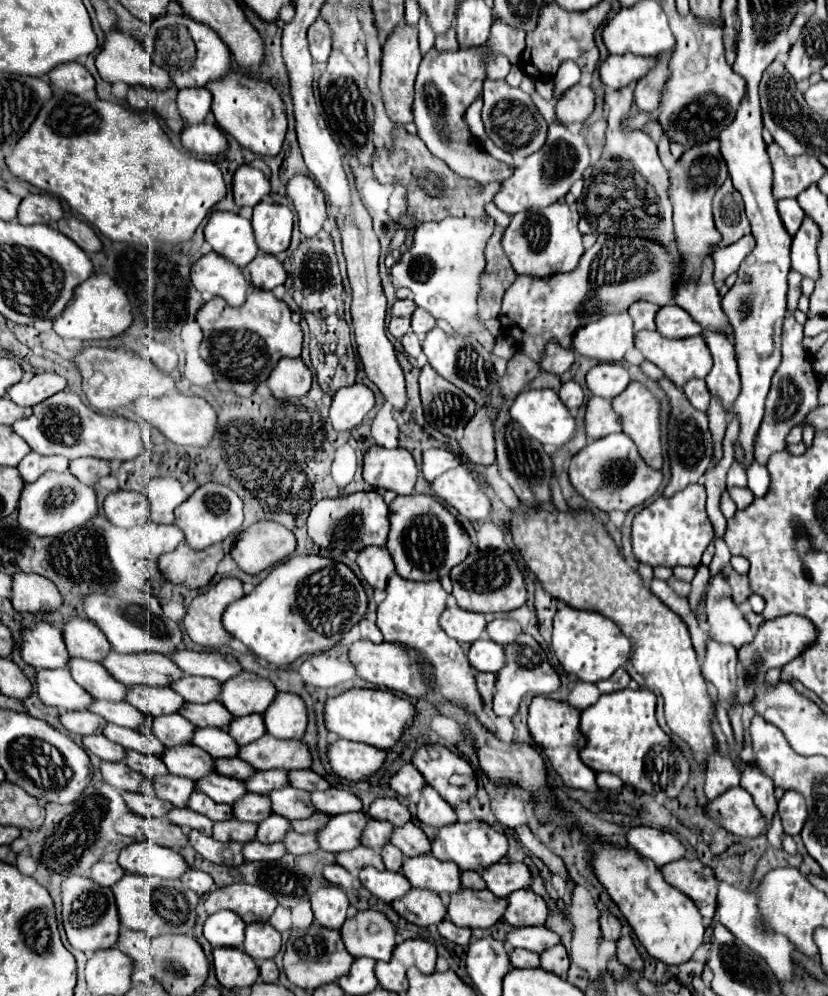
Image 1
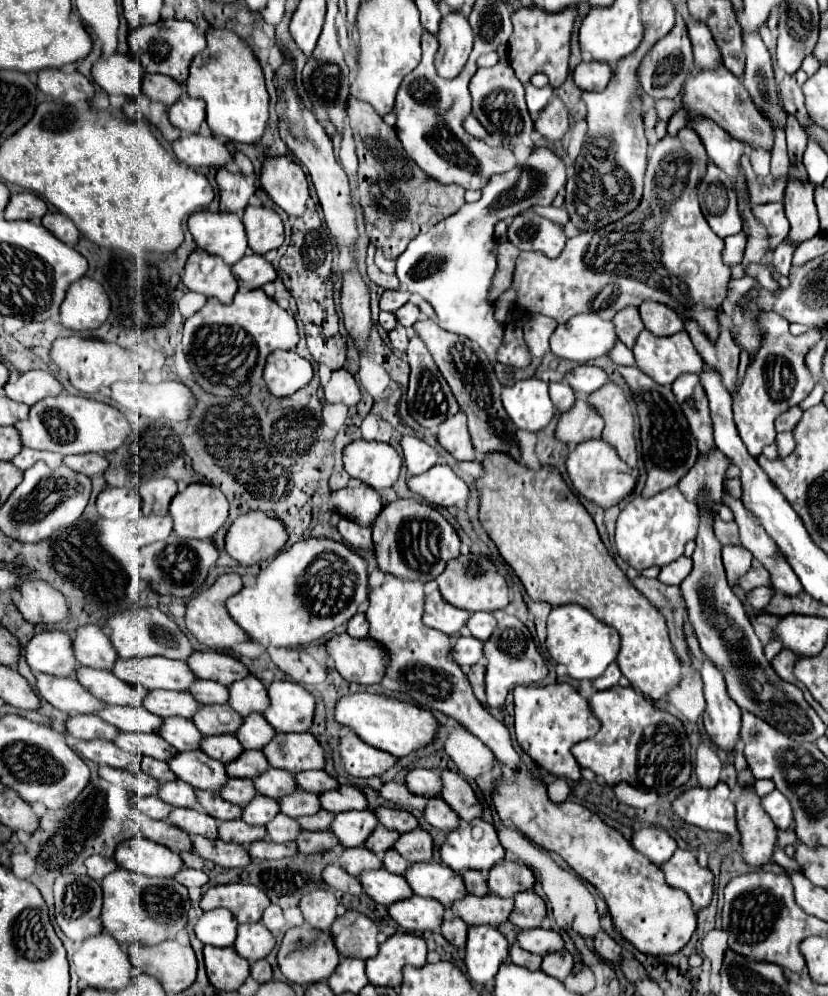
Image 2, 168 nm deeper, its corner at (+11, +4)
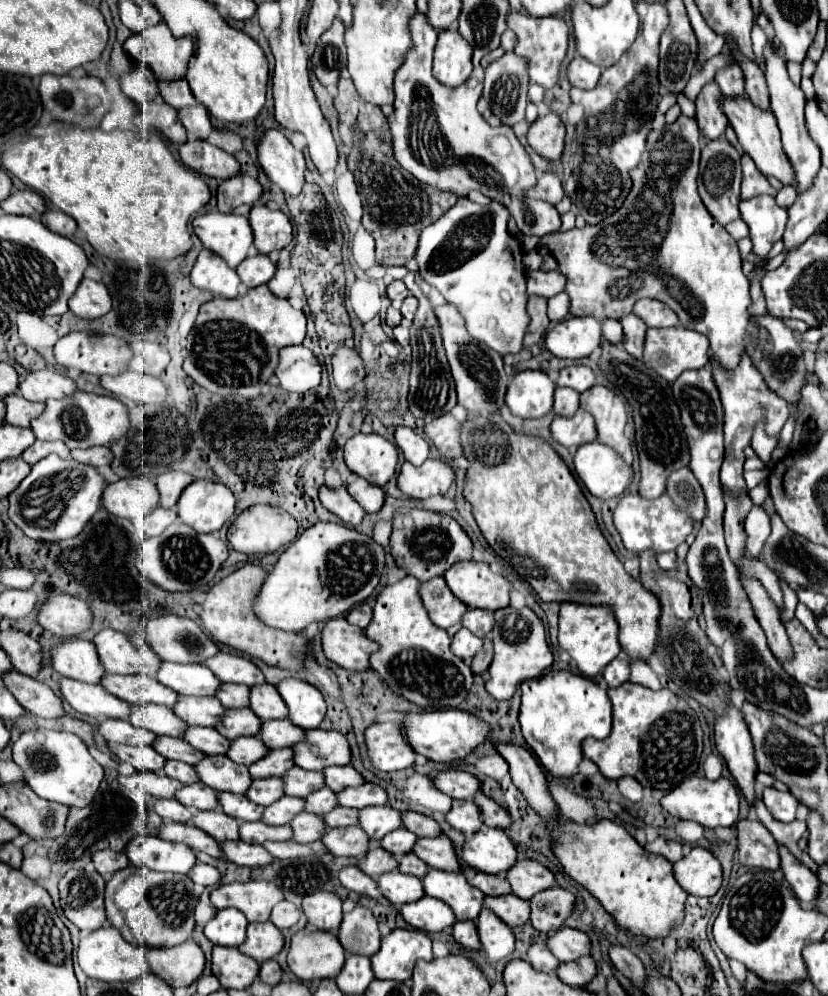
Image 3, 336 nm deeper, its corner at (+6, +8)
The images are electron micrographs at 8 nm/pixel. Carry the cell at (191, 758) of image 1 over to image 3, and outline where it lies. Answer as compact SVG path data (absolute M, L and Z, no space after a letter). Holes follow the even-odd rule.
M210 755L194 765L194 769L198 771L200 781L218 793L230 791L244 795L252 783L248 767L230 761L226 755Z

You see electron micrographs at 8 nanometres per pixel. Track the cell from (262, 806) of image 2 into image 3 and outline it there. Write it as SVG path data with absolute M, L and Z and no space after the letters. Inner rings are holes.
M284 795L276 803L264 809L262 821L270 825L288 825L300 811L304 811L304 803L306 803L304 799Z

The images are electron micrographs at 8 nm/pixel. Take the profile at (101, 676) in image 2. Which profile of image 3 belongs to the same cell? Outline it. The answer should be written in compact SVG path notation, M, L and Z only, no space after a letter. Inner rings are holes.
M106 675L102 679L102 687L130 705L156 703L174 707L178 701L178 693L146 675Z

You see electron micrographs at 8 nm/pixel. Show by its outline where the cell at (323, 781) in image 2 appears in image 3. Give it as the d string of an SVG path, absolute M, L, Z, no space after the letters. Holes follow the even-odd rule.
M352 765L328 767L324 769L324 775L326 775L326 787L330 787L336 793L340 793L346 787L358 787L364 783L364 777Z

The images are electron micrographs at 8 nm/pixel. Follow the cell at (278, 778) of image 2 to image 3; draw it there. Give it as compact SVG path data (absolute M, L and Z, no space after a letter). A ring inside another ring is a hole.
M302 767L290 769L286 777L282 777L286 783L286 795L292 797L308 797L316 789L324 787L324 773L322 771L306 771Z

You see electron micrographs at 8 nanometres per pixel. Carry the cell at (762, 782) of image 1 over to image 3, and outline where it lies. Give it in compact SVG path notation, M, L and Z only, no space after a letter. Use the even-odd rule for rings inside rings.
M738 821L736 829L736 851L740 865L766 871L776 871L780 867L778 845L772 833L760 821Z

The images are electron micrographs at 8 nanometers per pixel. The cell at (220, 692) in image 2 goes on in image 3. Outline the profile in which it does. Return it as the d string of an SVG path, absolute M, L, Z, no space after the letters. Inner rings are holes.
M222 683L222 689L216 693L226 709L244 709L250 705L250 687L236 683Z

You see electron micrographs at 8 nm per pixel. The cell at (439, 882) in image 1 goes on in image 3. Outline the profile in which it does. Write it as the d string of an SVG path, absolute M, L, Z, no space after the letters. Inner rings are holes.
M430 869L426 873L426 877L422 879L422 883L424 883L426 895L444 901L456 913L458 921L476 921L478 919L478 913L482 909L482 901L486 895L482 891L474 889L472 885L468 885L468 881L464 879L462 873L448 873L448 871L440 871L440 869Z

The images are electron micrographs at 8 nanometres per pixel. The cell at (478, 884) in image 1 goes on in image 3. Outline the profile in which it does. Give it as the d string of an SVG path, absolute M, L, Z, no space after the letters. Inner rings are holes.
M476 873L474 879L470 881L476 889L480 889L484 895L506 895L510 893L510 885L504 875L488 875L488 873Z

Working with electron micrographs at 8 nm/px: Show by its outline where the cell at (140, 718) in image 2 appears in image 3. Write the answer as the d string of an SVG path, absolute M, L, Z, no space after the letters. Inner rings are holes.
M162 705L132 707L130 723L136 727L146 727L156 735L166 735L166 737L176 737L176 739L182 739L188 727L172 709L166 709Z

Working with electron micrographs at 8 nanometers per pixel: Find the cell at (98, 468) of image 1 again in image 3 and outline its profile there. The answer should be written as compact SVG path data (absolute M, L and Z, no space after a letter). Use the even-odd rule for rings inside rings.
M108 447L74 449L74 451L72 451L72 459L78 461L78 463L86 463L86 465L102 467L102 465L110 465L110 461L112 461L112 451L110 451Z

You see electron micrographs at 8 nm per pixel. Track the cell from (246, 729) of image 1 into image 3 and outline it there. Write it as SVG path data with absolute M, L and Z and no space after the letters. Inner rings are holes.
M288 719L266 721L262 723L260 739L268 749L282 749L282 747L292 747L296 743L302 743L306 739L306 731L302 727L296 727Z

